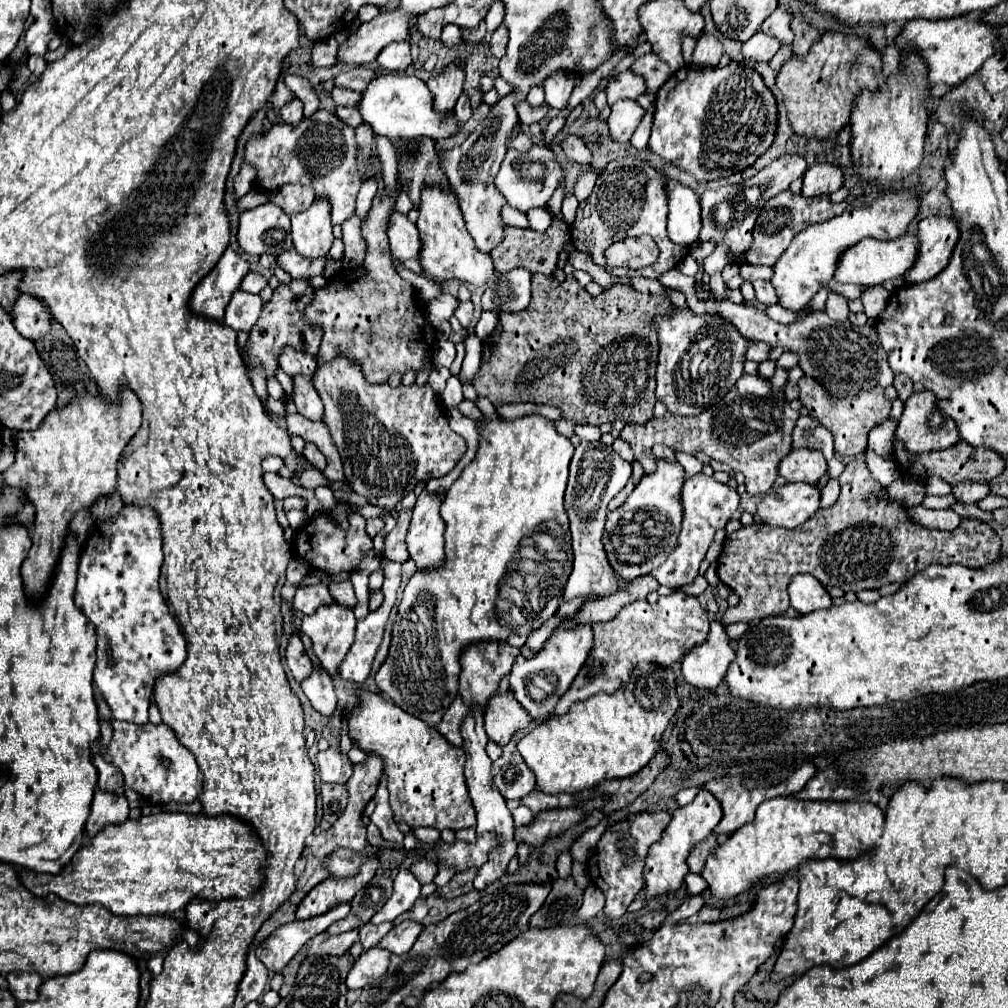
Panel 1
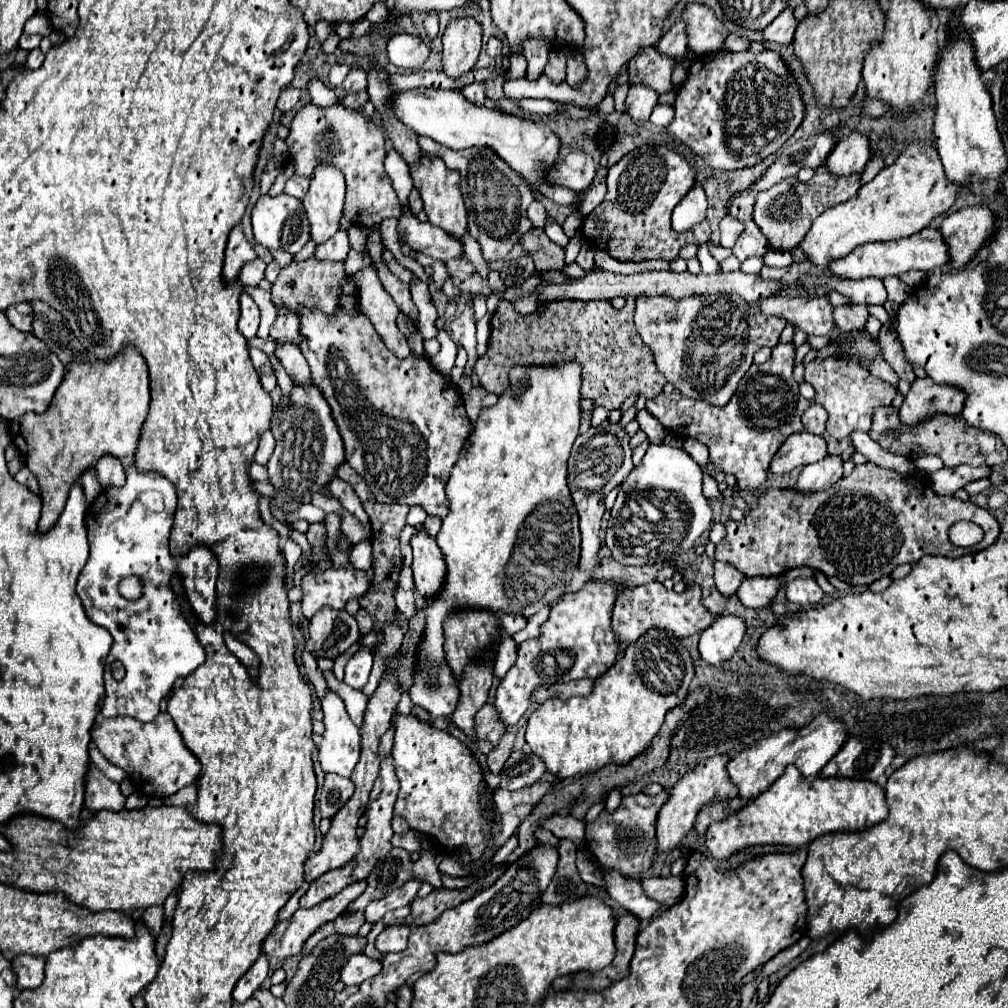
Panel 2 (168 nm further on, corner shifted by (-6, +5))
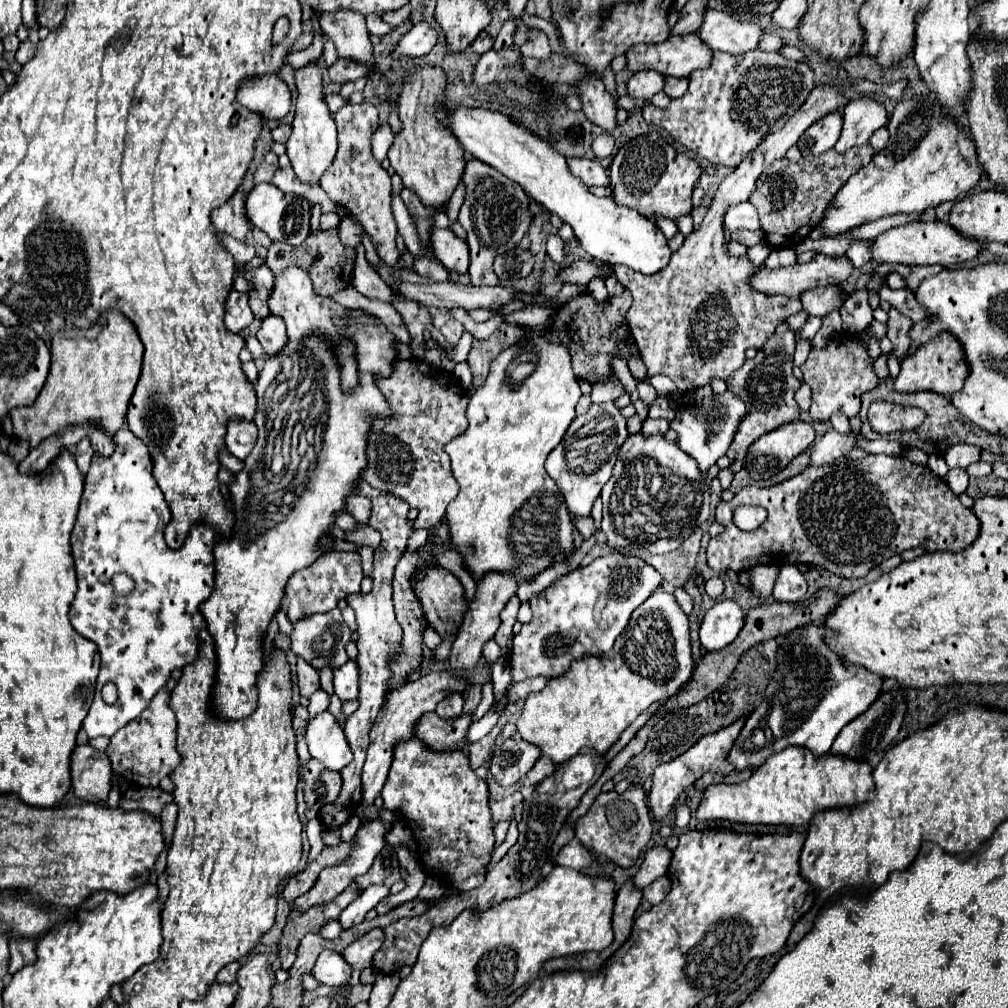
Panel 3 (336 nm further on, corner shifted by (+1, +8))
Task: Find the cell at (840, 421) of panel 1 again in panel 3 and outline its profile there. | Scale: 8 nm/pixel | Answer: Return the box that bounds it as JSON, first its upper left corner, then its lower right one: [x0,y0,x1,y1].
[800,334,878,422]

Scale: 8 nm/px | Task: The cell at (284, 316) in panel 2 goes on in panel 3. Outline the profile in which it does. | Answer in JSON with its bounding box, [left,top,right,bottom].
[244,264,274,320]

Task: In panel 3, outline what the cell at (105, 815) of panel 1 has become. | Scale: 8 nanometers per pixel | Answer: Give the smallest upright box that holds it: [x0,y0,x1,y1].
[70,744,112,804]

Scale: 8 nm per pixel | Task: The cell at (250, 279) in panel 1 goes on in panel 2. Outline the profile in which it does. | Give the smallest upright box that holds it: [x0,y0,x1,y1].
[239,259,267,287]

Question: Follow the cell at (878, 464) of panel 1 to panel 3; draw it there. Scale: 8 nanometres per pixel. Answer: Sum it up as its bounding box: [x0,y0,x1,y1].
[830,412,850,434]

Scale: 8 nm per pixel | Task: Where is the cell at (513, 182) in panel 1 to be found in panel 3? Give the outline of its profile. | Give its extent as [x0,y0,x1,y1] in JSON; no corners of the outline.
[568,158,608,186]

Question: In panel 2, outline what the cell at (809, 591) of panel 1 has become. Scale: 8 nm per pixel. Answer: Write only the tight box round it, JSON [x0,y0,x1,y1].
[785,577,825,605]

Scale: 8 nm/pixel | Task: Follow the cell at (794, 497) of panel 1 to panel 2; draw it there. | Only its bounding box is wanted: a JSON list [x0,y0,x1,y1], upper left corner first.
[797,455,843,491]

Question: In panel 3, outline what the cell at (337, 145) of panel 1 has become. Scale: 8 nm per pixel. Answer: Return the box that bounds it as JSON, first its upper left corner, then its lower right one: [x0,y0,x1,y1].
[320,100,398,266]

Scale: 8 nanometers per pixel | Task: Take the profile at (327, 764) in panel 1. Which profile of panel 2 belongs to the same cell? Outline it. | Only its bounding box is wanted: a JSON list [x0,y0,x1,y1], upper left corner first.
[319,691,361,777]

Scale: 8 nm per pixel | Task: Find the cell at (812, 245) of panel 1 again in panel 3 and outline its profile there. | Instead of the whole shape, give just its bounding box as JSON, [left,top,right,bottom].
[818,98,982,238]

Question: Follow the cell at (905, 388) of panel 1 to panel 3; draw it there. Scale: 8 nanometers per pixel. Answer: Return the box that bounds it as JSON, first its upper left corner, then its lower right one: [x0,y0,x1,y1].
[886,308,912,362]

